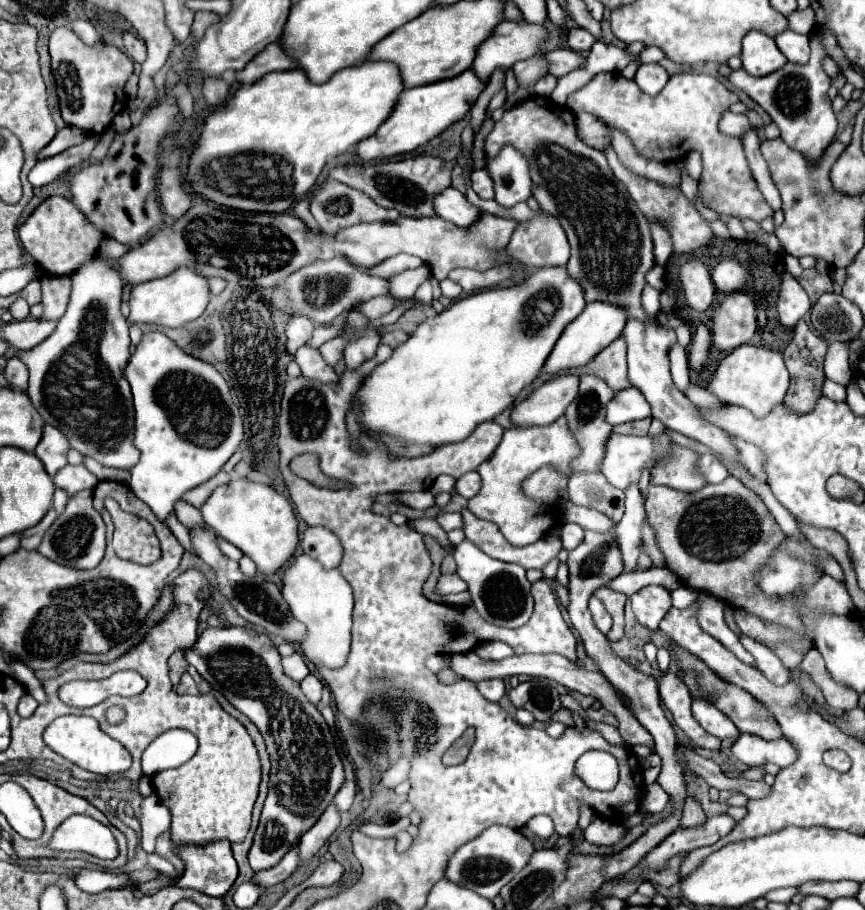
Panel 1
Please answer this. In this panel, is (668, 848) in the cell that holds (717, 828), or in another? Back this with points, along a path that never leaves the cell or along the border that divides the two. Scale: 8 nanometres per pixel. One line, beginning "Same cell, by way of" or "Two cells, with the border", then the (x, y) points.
Same cell, by way of (674, 851)

